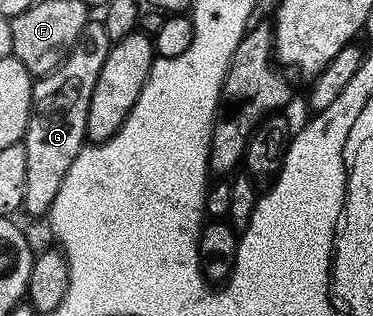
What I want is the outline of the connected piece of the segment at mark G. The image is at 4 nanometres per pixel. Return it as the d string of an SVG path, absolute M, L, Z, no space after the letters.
M88 20L85 28L81 28L81 36L77 36L77 44L68 58L53 73L32 85L31 115L22 140L27 157L24 211L43 215L50 211L57 188L61 188L61 180L65 180L65 172L69 172L69 164L73 164L73 160L77 160L77 152L83 150L87 142L89 96L93 96L93 84L97 84L97 76L112 45L102 21Z

